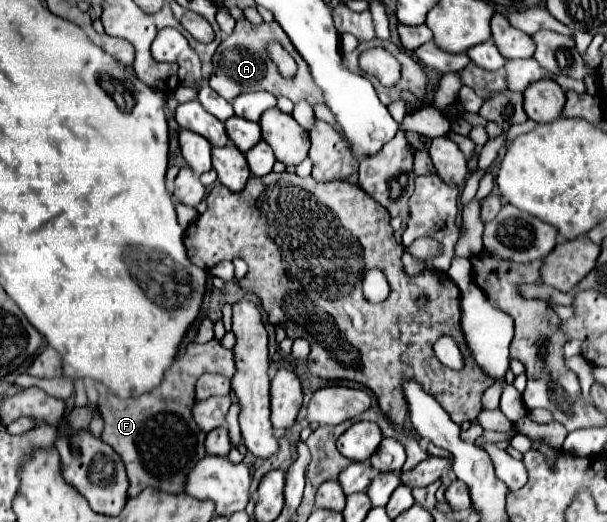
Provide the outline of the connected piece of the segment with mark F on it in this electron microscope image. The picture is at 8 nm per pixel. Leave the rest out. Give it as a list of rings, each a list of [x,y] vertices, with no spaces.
[[[210,340],[208,344],[188,344],[186,354],[166,372],[162,386],[144,394],[138,402],[122,402],[104,386],[98,386],[98,410],[104,420],[102,440],[120,454],[126,466],[130,478],[128,496],[138,496],[144,488],[182,494],[188,472],[206,456],[206,432],[202,432],[192,418],[192,406],[196,402],[194,386],[202,374],[222,374],[232,378],[236,374],[232,350],[226,350],[216,340]]]

